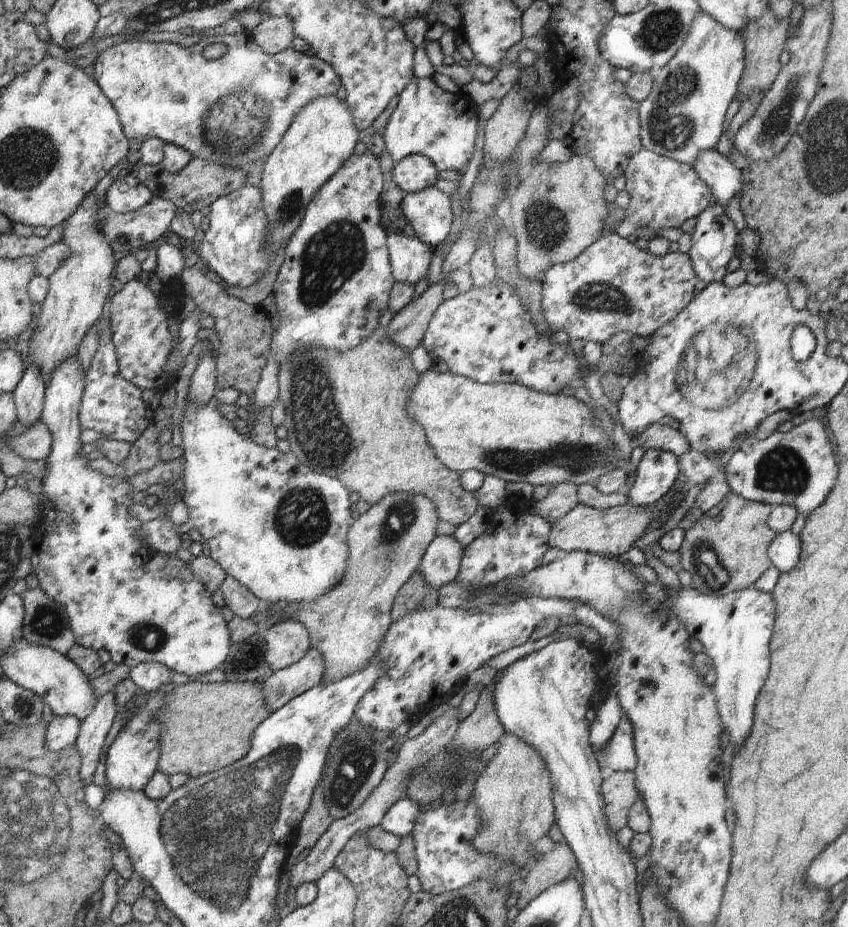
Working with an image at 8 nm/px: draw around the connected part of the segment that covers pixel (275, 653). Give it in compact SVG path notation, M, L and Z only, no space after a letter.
M292 619L274 623L263 634L266 641L265 661L274 671L296 664L312 648L306 627Z

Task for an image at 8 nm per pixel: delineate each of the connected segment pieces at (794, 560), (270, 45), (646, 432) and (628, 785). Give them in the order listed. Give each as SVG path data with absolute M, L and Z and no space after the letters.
M792 531L777 533L768 545L768 556L781 573L791 571L798 564L801 552L799 535Z
M288 15L270 16L249 33L252 40L269 55L275 55L290 48L295 38L293 20Z
M656 422L645 428L640 434L632 438L633 447L640 446L642 450L656 449L668 451L680 456L689 450L686 437L679 431L671 428L668 424L660 425Z
M635 771L613 772L601 784L604 810L608 824L615 834L627 825L630 807L638 800Z

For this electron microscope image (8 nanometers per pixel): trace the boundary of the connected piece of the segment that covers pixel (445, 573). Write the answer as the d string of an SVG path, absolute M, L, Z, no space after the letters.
M436 535L436 538L431 540L419 564L420 572L429 587L438 590L442 585L457 578L465 548L456 541L453 535Z

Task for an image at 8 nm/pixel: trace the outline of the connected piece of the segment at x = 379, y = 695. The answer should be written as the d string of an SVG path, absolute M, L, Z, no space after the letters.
M520 597L511 603L506 604L506 608L495 606L495 603L483 604L473 608L450 608L440 604L434 608L421 608L417 611L405 614L401 619L392 621L384 638L381 640L377 651L370 657L368 665L377 665L383 669L377 683L373 684L368 692L357 704L353 718L362 726L382 732L394 732L405 720L416 721L420 716L430 712L434 706L447 702L456 694L468 676L486 665L498 653L516 648L529 641L531 632L545 618L564 618L568 614L574 615L574 608L581 603L566 599L546 599L540 597Z

